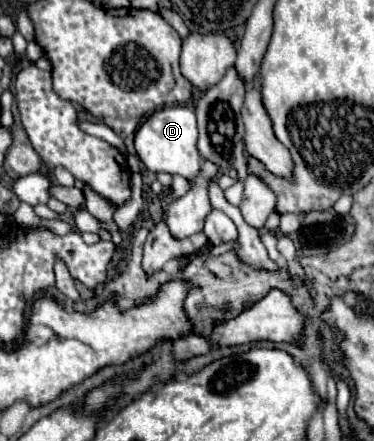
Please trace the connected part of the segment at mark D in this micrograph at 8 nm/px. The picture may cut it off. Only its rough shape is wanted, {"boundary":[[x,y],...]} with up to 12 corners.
{"boundary":[[194,111],[150,115],[134,137],[152,173],[192,181],[202,161]]}

